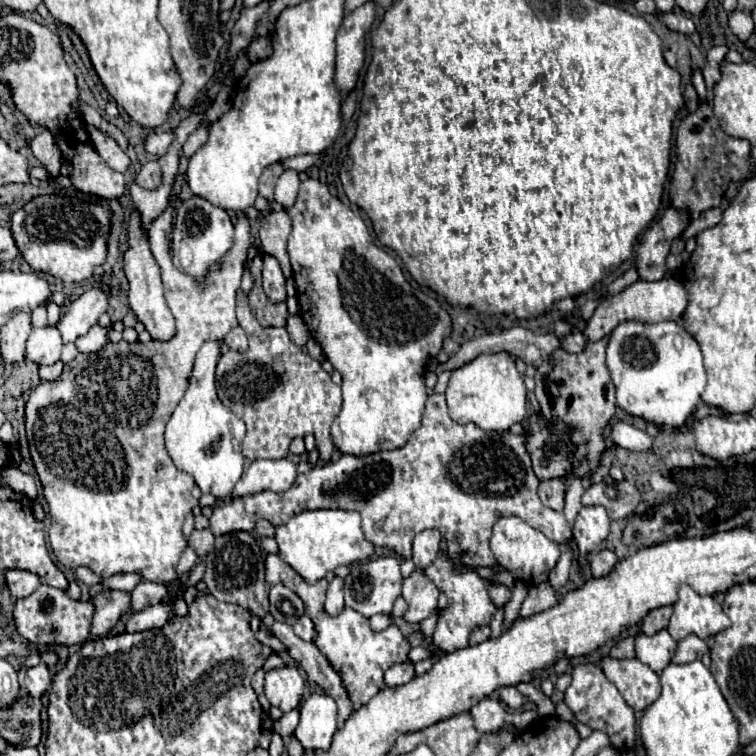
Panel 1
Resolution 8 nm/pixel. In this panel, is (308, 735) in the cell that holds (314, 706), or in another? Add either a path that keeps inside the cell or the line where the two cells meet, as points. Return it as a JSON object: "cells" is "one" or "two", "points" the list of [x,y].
{"cells":"one","points":[[308,721]]}

